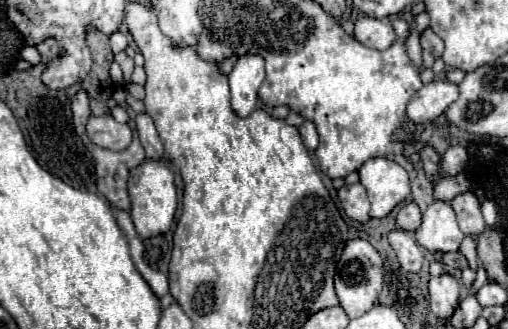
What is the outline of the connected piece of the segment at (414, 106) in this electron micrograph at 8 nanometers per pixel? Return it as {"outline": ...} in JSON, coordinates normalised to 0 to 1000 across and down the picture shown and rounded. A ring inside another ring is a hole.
{"outline":[[[854,243],[835,255],[807,304],[799,353],[815,377],[843,377],[858,365],[902,298],[902,261],[878,243]]]}

